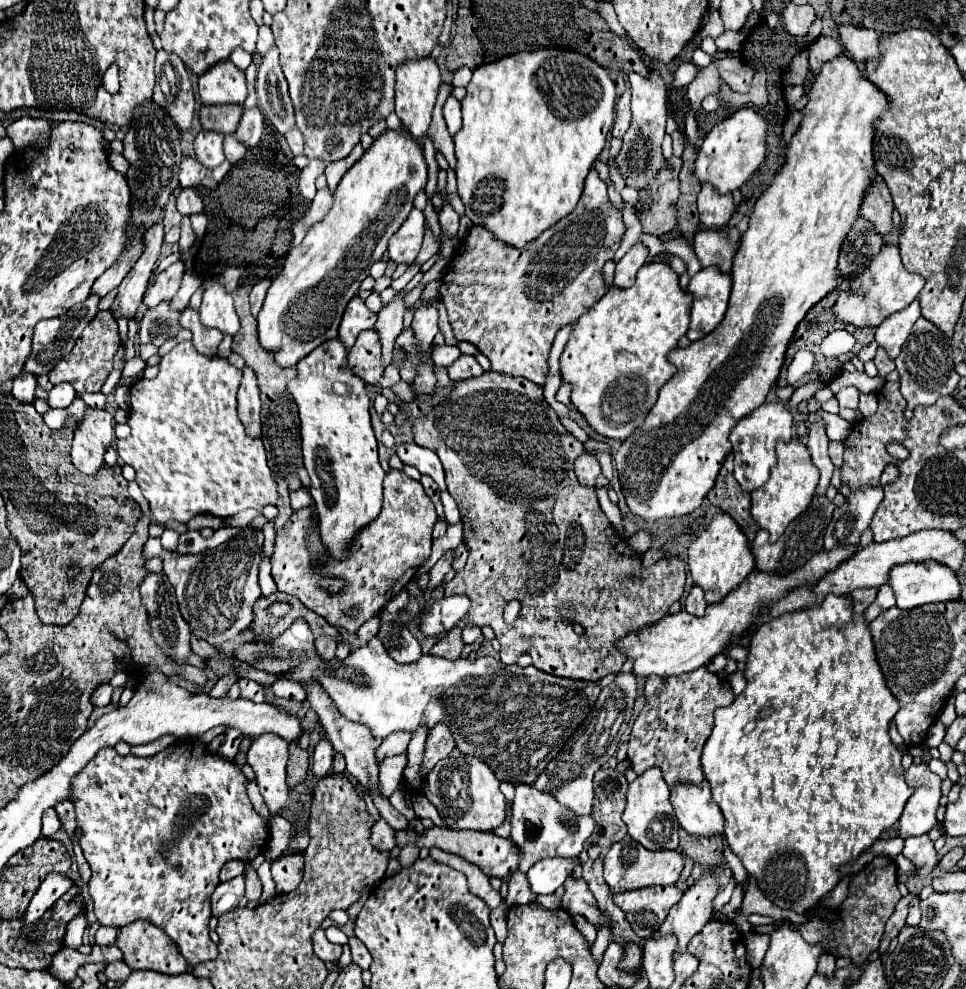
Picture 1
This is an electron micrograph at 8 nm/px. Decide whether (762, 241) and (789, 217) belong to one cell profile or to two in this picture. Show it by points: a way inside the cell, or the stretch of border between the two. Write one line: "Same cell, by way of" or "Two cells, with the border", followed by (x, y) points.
Same cell, by way of (765, 244)

